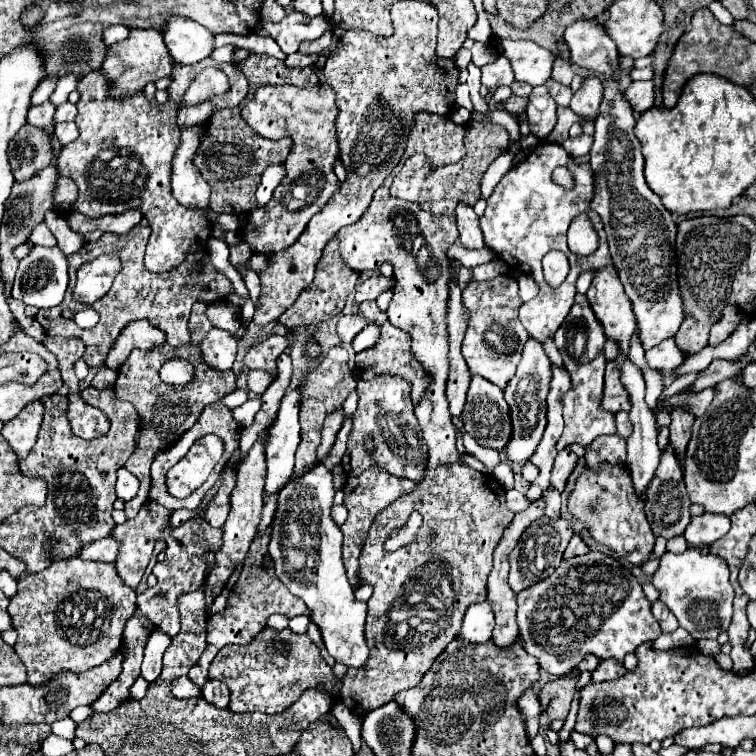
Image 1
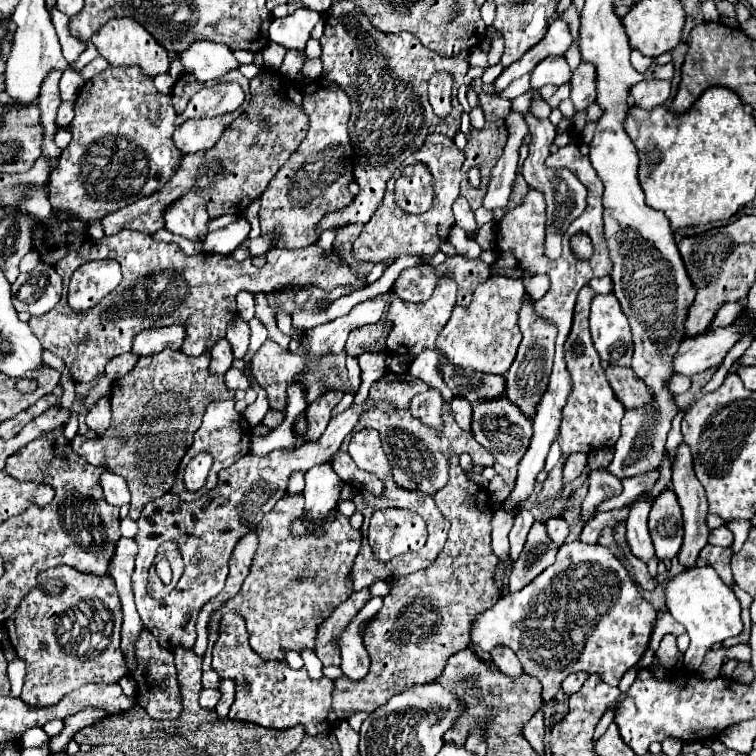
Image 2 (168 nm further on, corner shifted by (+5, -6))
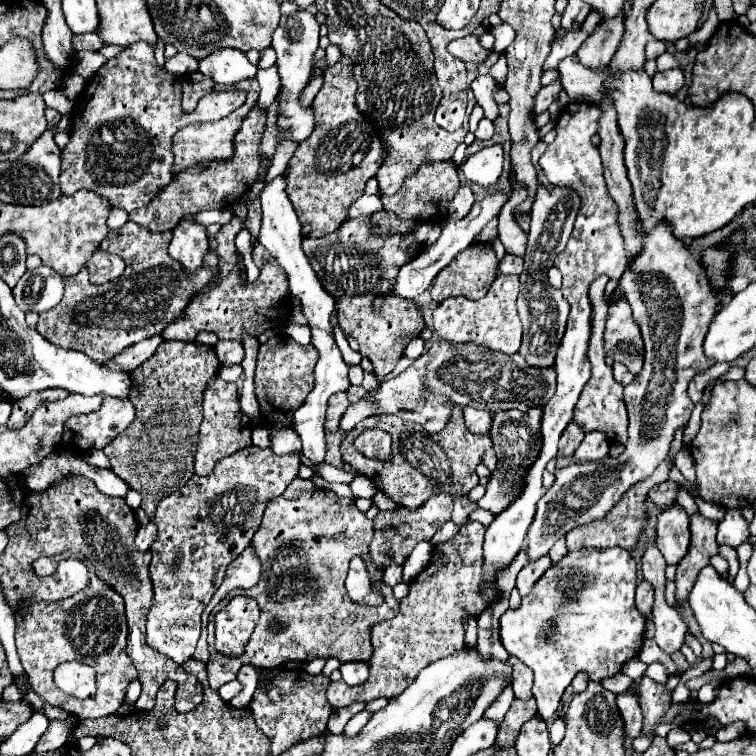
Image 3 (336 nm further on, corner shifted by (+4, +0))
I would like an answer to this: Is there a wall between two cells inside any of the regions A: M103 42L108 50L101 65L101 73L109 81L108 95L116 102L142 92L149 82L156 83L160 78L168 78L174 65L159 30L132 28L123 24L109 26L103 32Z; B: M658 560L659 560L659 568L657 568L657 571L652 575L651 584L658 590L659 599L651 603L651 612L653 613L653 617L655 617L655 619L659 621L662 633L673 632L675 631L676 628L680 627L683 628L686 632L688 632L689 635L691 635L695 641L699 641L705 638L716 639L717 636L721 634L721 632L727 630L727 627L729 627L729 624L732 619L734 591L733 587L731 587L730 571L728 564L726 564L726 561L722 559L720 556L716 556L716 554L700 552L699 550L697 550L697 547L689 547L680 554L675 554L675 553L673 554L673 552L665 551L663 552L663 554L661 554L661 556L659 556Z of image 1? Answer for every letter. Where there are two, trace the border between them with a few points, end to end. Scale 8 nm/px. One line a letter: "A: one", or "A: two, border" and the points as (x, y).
A: two, border (130, 29), (130, 33), (125, 38), (107, 47)
B: two, border (660, 599), (673, 614), (679, 626)

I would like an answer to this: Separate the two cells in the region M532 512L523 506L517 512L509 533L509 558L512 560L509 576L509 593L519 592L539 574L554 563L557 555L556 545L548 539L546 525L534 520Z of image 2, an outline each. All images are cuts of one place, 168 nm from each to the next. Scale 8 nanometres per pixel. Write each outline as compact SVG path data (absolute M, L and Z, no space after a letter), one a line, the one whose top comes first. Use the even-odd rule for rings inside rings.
M523 506L517 512L512 528L509 533L509 558L515 560L520 556L527 542L528 533L533 524L535 524L532 512Z
M535 521L520 556L512 560L509 593L519 592L554 563L556 545L548 539L546 525Z

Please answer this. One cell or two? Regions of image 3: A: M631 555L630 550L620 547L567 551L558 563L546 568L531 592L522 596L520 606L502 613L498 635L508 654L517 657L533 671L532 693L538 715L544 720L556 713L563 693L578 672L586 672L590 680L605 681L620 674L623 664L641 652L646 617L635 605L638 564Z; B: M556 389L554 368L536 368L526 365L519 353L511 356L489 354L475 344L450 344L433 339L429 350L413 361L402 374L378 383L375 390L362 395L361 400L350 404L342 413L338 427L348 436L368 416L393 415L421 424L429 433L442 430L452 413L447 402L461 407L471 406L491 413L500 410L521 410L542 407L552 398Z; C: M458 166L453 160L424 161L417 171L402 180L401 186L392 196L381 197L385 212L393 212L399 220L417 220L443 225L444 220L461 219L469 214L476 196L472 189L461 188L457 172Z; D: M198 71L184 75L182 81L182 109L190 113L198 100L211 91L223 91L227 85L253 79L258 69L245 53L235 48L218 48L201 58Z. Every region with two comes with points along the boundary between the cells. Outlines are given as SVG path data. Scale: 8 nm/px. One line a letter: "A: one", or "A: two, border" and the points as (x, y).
A: one
B: one
C: two, border (460, 187), (450, 201), (445, 219)
D: two, border (198, 71), (216, 82), (226, 85)

